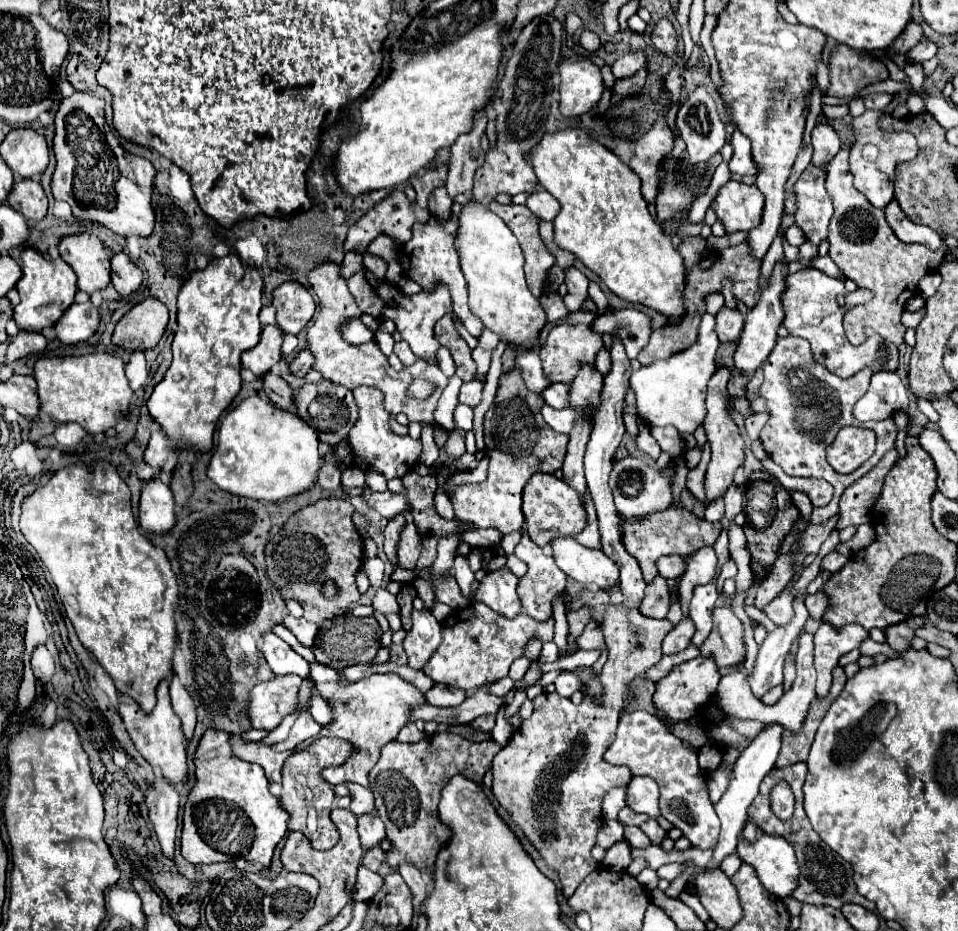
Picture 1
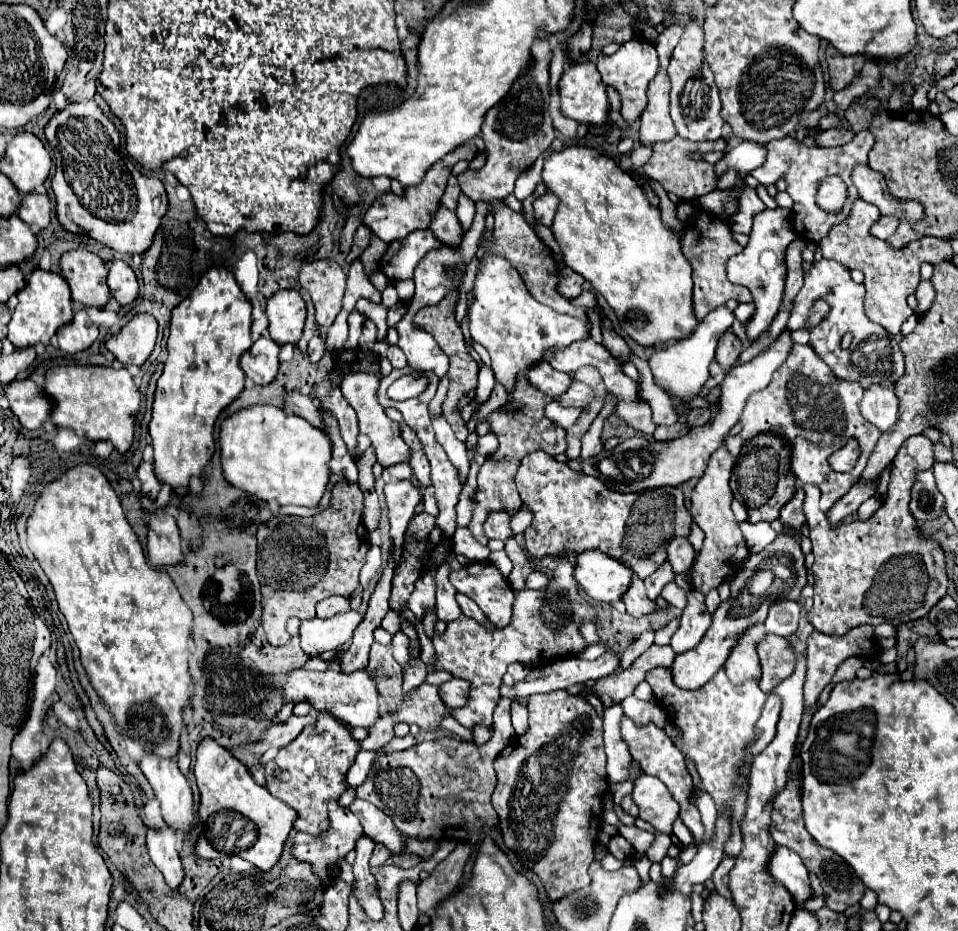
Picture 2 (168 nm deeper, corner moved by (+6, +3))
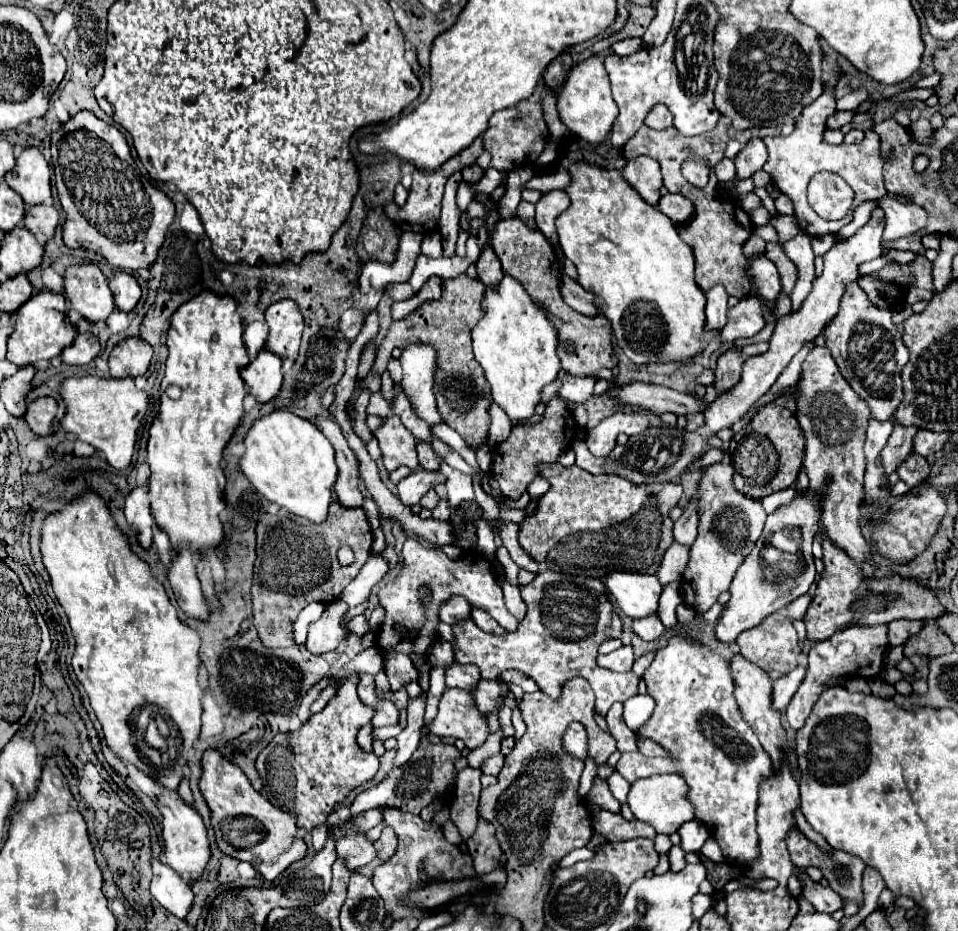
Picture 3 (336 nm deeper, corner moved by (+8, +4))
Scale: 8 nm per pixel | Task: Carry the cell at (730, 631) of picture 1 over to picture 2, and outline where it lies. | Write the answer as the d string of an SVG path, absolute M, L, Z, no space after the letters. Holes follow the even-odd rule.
M748 629L740 642L732 648L730 658L724 664L724 670L732 684L742 684L744 680L758 680L760 678L760 660L756 654L756 635Z

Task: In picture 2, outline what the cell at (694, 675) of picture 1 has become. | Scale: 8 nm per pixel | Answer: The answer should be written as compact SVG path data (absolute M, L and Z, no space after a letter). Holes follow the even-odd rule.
M780 534L768 548L764 548L762 552L756 552L756 554L750 554L748 558L746 558L746 562L744 562L744 566L742 566L742 570L730 580L730 588L732 588L732 594L730 594L730 598L726 600L726 602L722 602L720 606L718 606L718 610L712 614L712 624L710 624L710 628L708 628L708 632L704 634L704 638L702 638L702 642L692 650L692 652L686 652L686 654L678 654L676 656L676 660L674 660L674 664L672 664L672 672L674 672L674 682L676 682L676 686L680 686L680 688L688 688L688 690L694 690L694 688L700 688L700 686L704 686L722 666L724 666L724 662L726 662L726 658L730 656L730 650L736 646L736 642L740 640L740 636L750 628L750 626L756 626L756 624L762 624L764 620L766 620L766 616L768 616L768 608L770 608L770 600L768 600L768 596L756 596L756 594L752 594L750 590L748 590L748 584L750 584L750 580L752 580L752 576L756 574L756 570L758 570L758 566L760 564L764 564L764 562L768 562L772 556L776 556L778 554L778 550L780 552L784 552L784 554L790 554L792 556L792 560L794 560L794 566L796 566L796 584L794 584L794 594L790 594L790 600L798 600L800 598L800 592L802 592L802 588L808 584L808 572L806 572L806 568L804 568L804 562L802 562L802 552L800 552L800 548L798 548L798 544L788 552L786 548L786 534Z

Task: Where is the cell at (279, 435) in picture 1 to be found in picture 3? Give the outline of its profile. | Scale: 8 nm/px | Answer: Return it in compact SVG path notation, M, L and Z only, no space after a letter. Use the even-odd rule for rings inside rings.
M272 411L252 423L244 437L244 447L240 471L262 497L314 523L326 519L338 469L330 441L314 423L290 411Z

